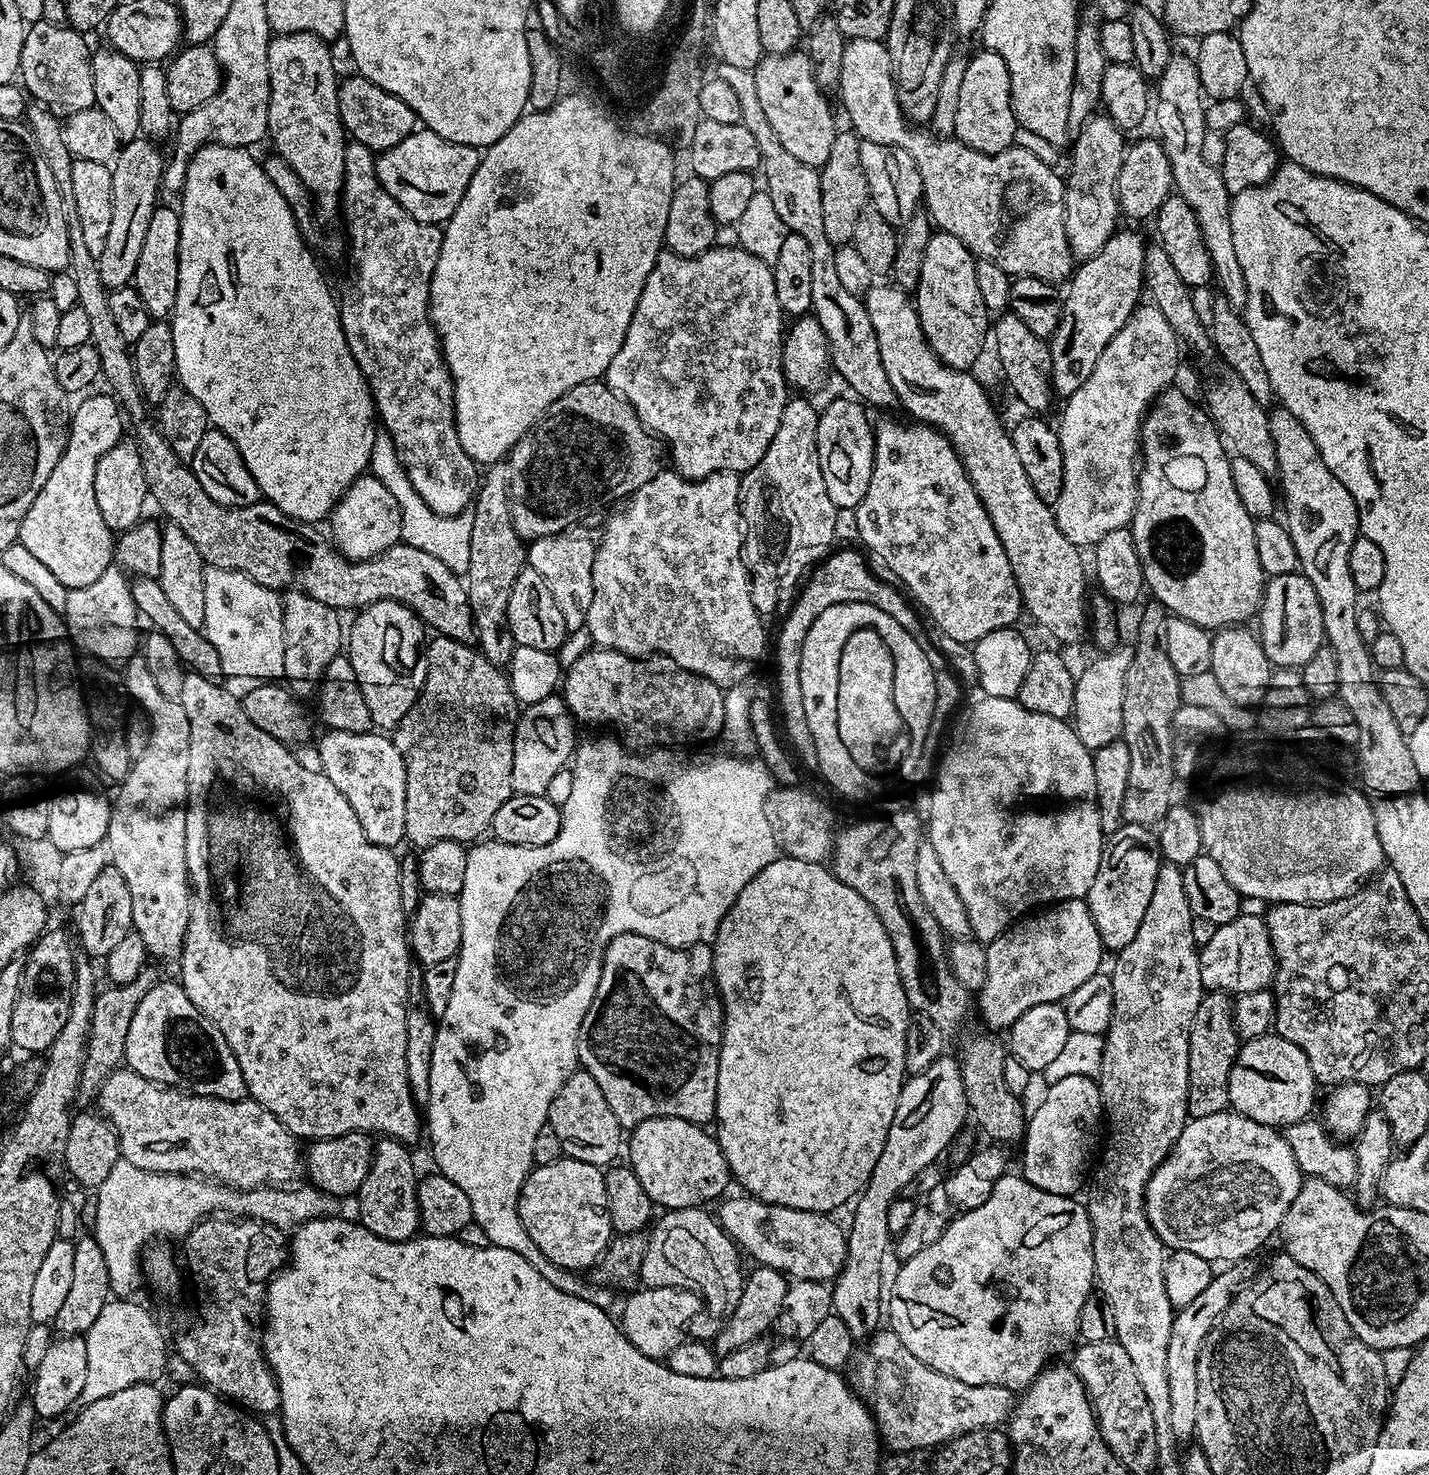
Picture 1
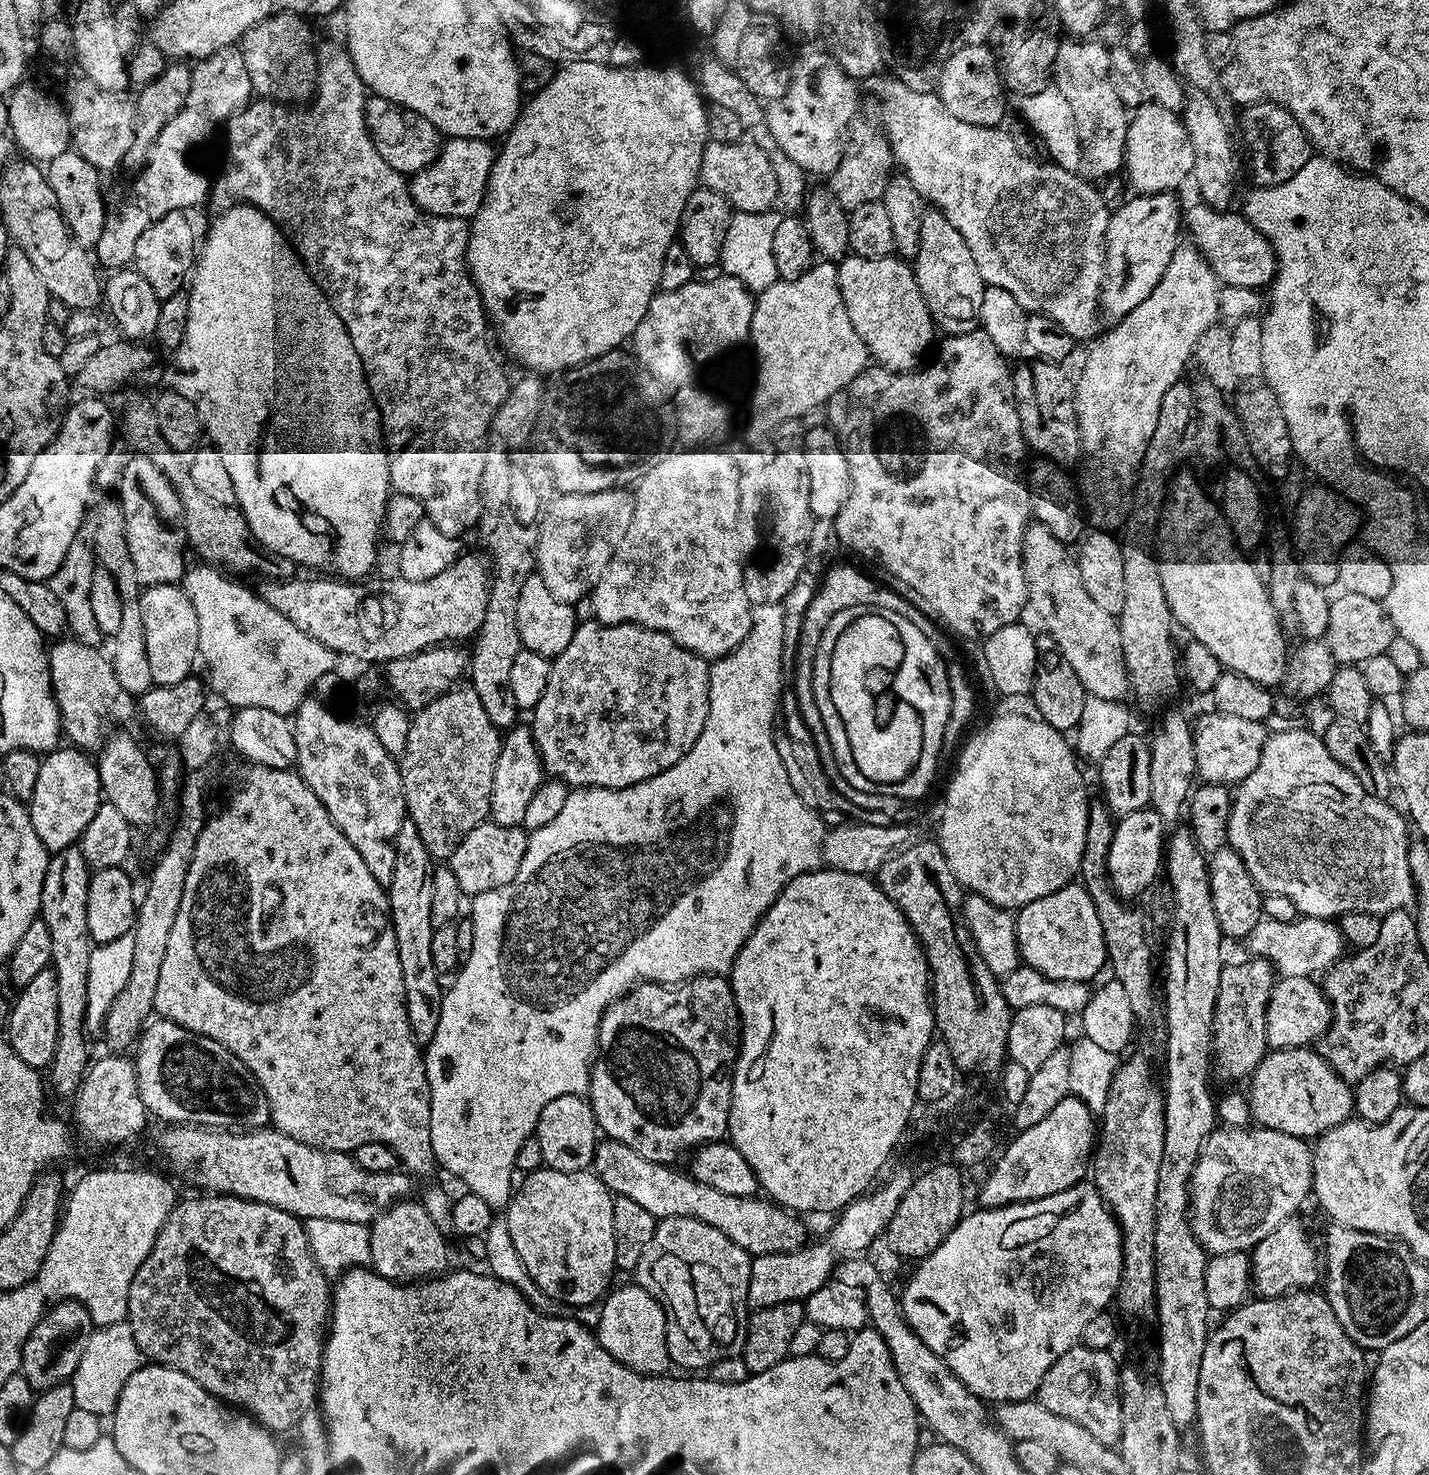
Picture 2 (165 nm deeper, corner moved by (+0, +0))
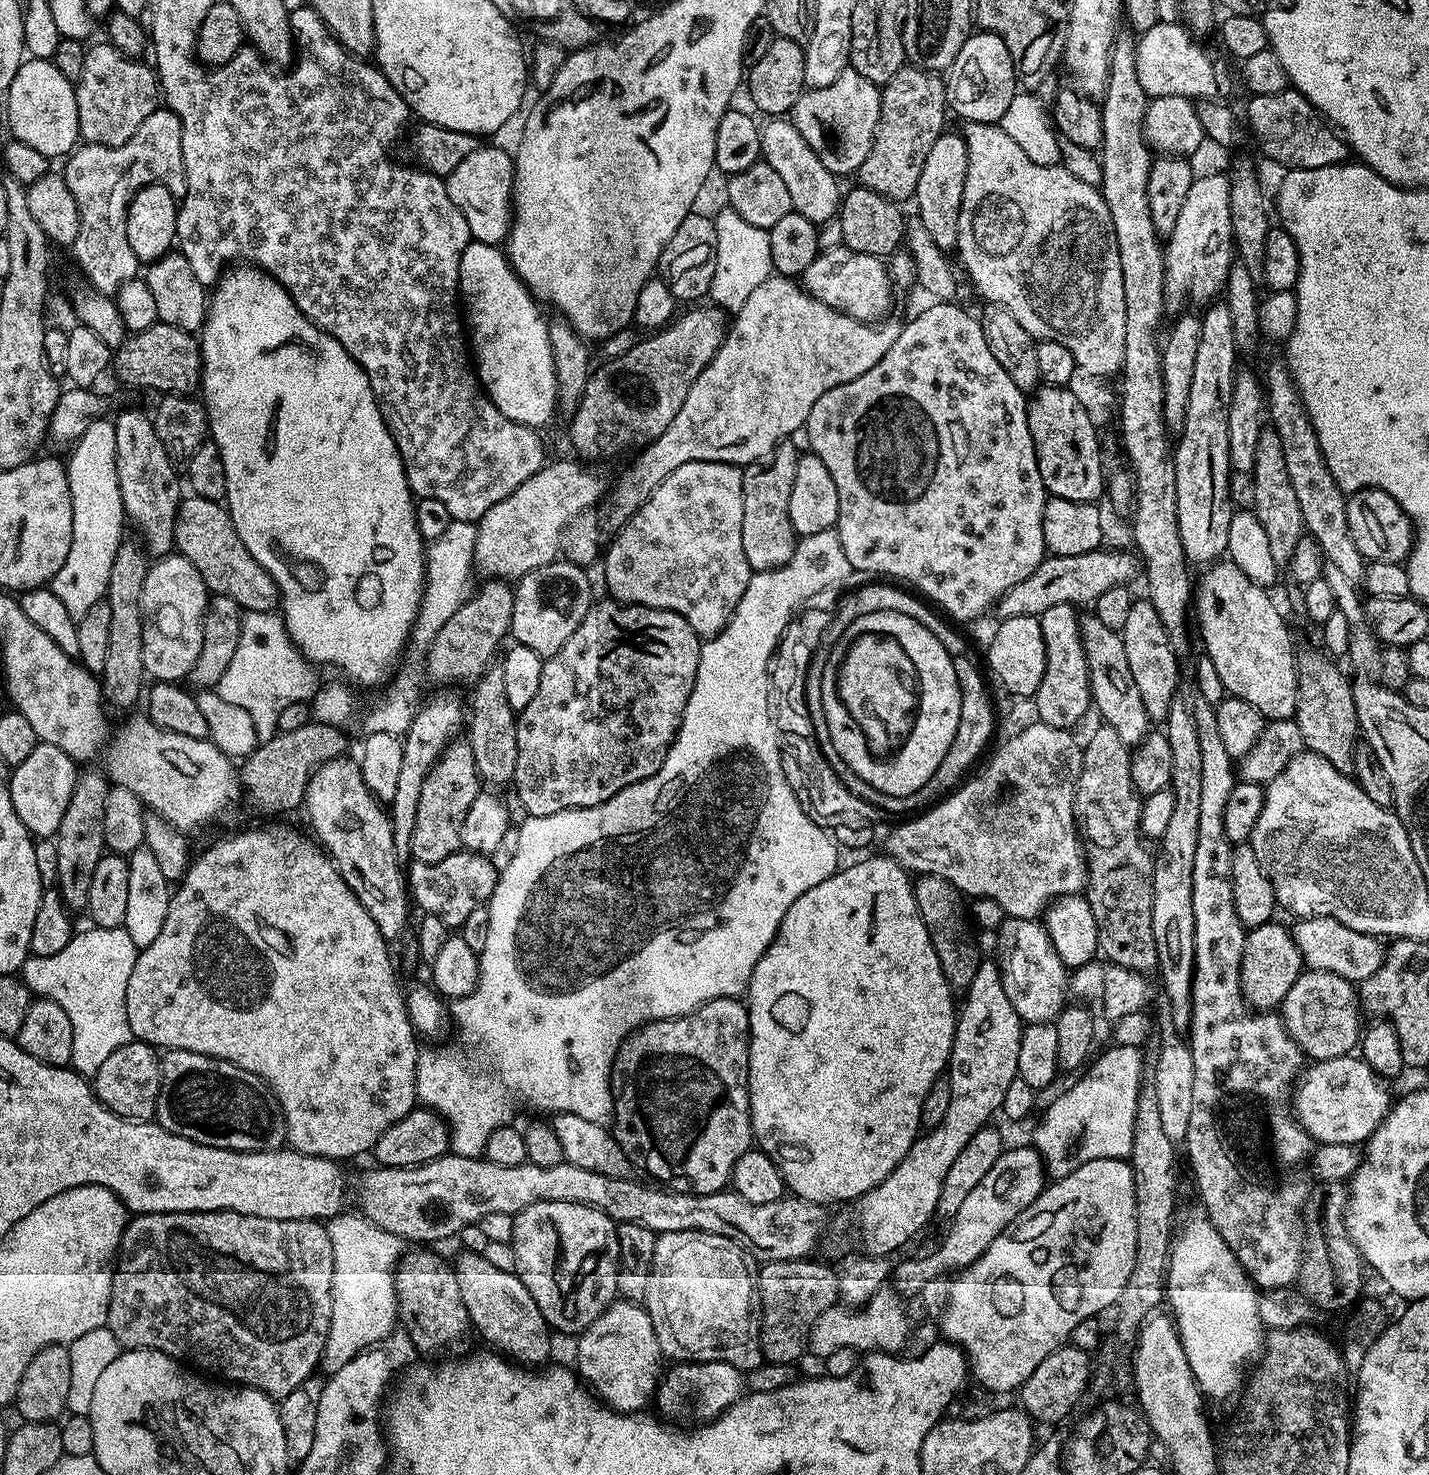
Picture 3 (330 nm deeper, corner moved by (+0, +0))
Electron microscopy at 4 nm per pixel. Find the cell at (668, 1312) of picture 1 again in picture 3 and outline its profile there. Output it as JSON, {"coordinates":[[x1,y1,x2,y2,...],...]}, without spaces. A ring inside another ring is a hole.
{"coordinates":[[617,1299,590,1327,579,1333,577,1340,580,1341,576,1344,575,1371,601,1401,625,1414,639,1413,647,1409,644,1408,647,1404,649,1407,662,1379,662,1353,647,1307]]}

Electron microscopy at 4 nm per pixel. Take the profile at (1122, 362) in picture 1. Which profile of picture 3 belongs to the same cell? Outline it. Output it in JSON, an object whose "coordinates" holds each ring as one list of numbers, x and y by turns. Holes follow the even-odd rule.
{"coordinates":[[1217,175,1206,178,1193,179,1190,191,1186,194,1186,199,1182,205,1182,210,1178,214,1178,223,1174,226,1172,233,1166,238,1166,251,1164,254,1164,302,1169,309,1176,308,1184,299,1193,300,1199,306,1207,305,1209,302,1215,301,1216,296,1224,288,1224,283,1228,280,1228,271,1232,268,1232,260,1234,264,1234,253,1236,244,1232,240,1232,214,1230,208,1230,180,1227,175]]}

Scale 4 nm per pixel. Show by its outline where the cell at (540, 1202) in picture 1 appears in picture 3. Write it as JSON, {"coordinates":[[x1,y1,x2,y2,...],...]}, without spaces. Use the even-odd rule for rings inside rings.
{"coordinates":[[534,1202,534,1206,526,1206,526,1210,516,1213,511,1242,514,1250,515,1274,525,1284,526,1289,530,1290,531,1297,538,1304,538,1309,545,1316,549,1327,557,1333,559,1333,558,1331,573,1332,573,1334,584,1332,617,1299,616,1283,620,1273,620,1247,618,1246,618,1234,616,1233,617,1227,616,1221,611,1220,606,1214,602,1214,602,1210,578,1202]]}

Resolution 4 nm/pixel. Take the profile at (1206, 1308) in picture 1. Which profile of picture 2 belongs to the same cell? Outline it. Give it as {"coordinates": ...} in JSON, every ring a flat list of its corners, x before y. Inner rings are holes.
{"coordinates":[[1293,1218,1286,1222,1278,1222,1262,1242,1258,1242,1250,1249,1252,1262,1252,1288,1261,1297,1285,1296,1287,1292,1297,1290,1312,1290,1322,1280,1322,1256,1318,1251,1318,1244,1308,1237,1304,1224,1300,1218]]}

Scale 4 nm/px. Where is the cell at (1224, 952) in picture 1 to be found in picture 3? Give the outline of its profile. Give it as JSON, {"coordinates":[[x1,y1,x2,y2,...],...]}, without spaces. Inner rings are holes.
{"coordinates":[[1310,916,1297,919,1295,923,1296,928,1291,929,1291,934,1309,969,1326,970,1353,982,1363,982,1382,966,1386,948,1377,937,1350,930,1331,916]]}

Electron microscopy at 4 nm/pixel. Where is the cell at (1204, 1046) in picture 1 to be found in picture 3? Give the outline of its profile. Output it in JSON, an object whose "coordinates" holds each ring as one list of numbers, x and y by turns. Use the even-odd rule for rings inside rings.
{"coordinates":[[1279,922,1263,924,1251,929,1245,935,1242,950,1242,970,1240,971,1240,992,1246,1002,1257,1012,1271,1012,1284,1003,1290,986,1306,971,1302,954,1291,931]]}

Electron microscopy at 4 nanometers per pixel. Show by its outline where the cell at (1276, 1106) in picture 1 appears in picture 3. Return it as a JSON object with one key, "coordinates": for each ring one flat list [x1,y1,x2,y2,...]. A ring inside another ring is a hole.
{"coordinates":[[1349,1054,1342,1058,1317,1060,1309,1063,1301,1071,1294,1084,1292,1106,1300,1125,1305,1128,1313,1141,1320,1144,1351,1144,1363,1145,1374,1134,1374,1130,1386,1118,1389,1108,1392,1107,1393,1097,1388,1097,1389,1086,1374,1069,1359,1055]]}

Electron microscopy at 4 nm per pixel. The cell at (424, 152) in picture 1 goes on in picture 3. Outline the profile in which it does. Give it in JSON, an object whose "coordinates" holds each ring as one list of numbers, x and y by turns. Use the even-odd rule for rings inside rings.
{"coordinates":[[477,146,474,154,462,158,459,166,444,180,450,194,450,202,462,210,466,226,477,244,503,245,512,226,512,179,514,178,514,156,504,148,484,148]]}

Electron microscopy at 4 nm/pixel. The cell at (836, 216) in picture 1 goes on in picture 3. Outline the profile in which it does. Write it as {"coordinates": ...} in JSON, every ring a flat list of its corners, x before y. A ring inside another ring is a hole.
{"coordinates":[[905,66,880,88,880,117,872,139,870,154,862,162,859,183,882,194,887,200,911,201,916,194,918,178,926,163,930,146,945,131,944,112,948,108,948,90,945,81,925,68]]}

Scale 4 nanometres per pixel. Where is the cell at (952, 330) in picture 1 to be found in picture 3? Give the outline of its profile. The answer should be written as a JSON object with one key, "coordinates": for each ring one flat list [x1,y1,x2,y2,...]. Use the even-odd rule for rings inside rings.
{"coordinates":[[945,130,930,146,930,154,926,154,926,163,922,166,922,175,918,178,918,186,914,197,914,205,918,211,918,219,926,231,934,237,934,242,942,246,942,250,951,253,958,242,958,214,962,206,962,190,966,186,968,173,968,151,963,135,959,131]]}

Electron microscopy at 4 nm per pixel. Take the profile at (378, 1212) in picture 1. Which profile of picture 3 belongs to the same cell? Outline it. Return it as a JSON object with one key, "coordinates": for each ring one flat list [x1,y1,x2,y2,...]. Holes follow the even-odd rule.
{"coordinates":[[436,1250,412,1251,416,1252,405,1251,396,1266,396,1300,400,1303,398,1320,418,1351,440,1352,458,1343,464,1331,469,1330,468,1312,458,1290,453,1265,432,1252]]}

